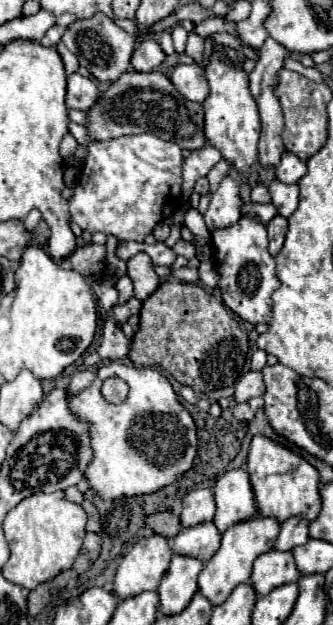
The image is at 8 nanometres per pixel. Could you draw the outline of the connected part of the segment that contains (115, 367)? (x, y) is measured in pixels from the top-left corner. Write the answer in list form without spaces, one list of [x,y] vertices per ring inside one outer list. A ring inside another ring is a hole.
[[[108,361],[96,371],[96,379],[88,389],[72,395],[70,411],[90,423],[92,461],[84,477],[90,489],[104,501],[118,497],[134,497],[154,493],[176,483],[194,463],[198,437],[192,415],[178,401],[170,381],[156,367],[134,367]],[[108,377],[120,377],[128,385],[128,397],[122,403],[100,403],[100,387]]]

